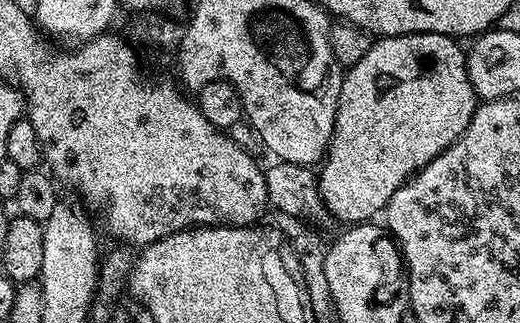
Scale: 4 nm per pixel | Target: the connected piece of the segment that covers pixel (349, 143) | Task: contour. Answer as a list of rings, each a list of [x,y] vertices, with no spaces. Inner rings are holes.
[[[402,34],[392,38],[380,37],[378,40],[372,41],[369,52],[365,52],[365,56],[361,56],[361,60],[357,60],[357,64],[350,66],[346,73],[344,73],[339,107],[335,117],[335,131],[331,137],[331,145],[328,146],[326,155],[321,163],[323,171],[320,169],[317,174],[319,194],[323,198],[323,202],[327,206],[328,215],[332,219],[340,218],[341,221],[347,222],[343,224],[370,223],[374,219],[371,217],[378,210],[379,213],[386,211],[387,201],[391,199],[396,188],[402,186],[404,182],[418,174],[424,166],[428,166],[441,152],[448,150],[465,132],[465,128],[469,128],[469,120],[473,120],[475,115],[477,99],[473,84],[469,80],[467,55],[464,47],[459,47],[455,42],[458,41],[450,34]]]

